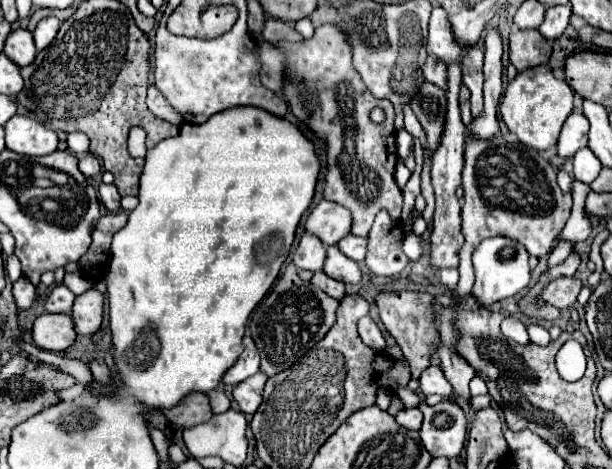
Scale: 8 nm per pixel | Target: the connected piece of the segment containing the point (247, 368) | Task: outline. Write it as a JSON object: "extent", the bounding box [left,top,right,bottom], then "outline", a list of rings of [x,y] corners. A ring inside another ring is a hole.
{"extent":[222,334,260,386],"outline":[[[250,334],[244,336],[244,346],[246,346],[246,348],[244,348],[242,356],[238,358],[238,362],[234,364],[234,368],[230,368],[230,370],[224,374],[224,378],[222,378],[222,382],[228,384],[228,386],[236,386],[236,384],[240,384],[242,380],[254,376],[254,374],[260,370],[258,348],[256,348],[254,340],[250,338]]]}

